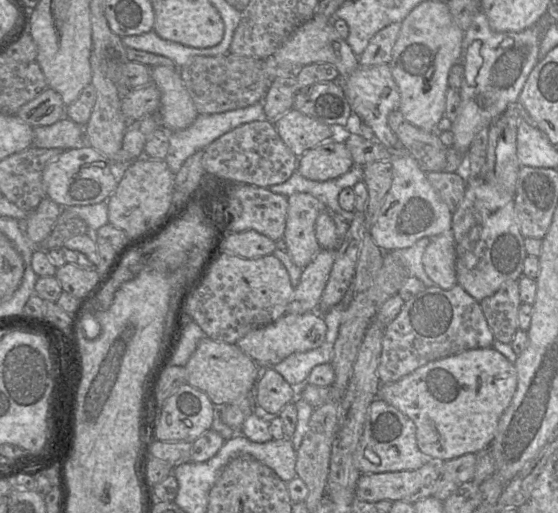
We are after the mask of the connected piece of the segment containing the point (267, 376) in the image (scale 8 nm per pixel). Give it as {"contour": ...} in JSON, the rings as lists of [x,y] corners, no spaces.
{"contour":[[[273,368],[261,369],[261,375],[255,385],[253,412],[270,421],[279,415],[284,406],[295,400],[298,390]]]}

